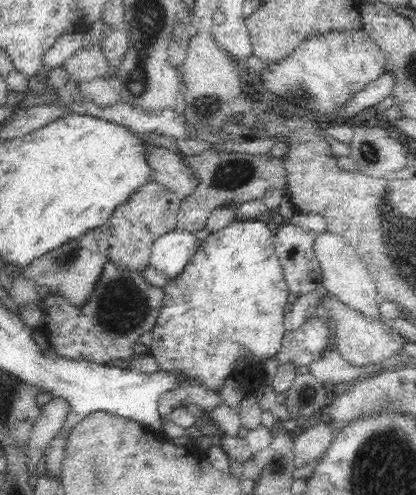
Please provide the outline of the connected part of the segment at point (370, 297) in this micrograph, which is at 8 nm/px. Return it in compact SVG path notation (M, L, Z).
M328 231L317 234L312 243L312 250L314 250L314 256L316 256L318 264L320 264L321 284L328 290L328 294L335 295L350 309L360 311L367 317L371 315L374 319L382 320L384 324L389 325L390 321L381 319L380 313L377 311L381 297L371 279L371 275L368 273L361 257L356 254L356 250L346 243L342 236Z

